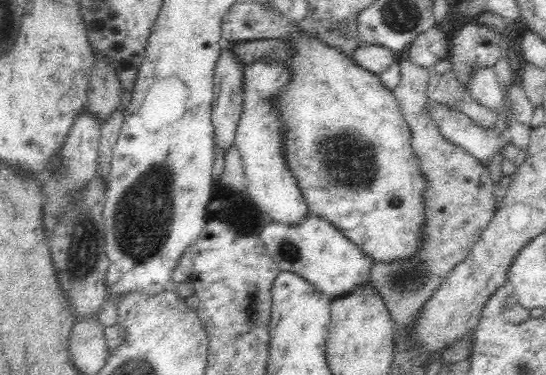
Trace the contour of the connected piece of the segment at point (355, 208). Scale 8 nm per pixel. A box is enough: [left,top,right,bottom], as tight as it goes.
[278,32,427,262]

